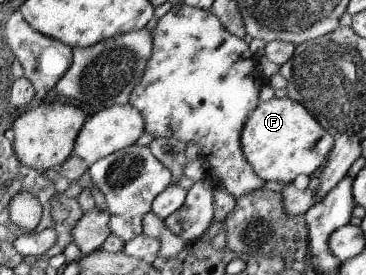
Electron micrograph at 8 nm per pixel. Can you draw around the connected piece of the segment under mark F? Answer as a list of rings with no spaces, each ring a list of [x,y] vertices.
[[[286,97],[260,102],[250,113],[241,132],[240,146],[255,175],[266,181],[293,183],[300,174],[311,176],[323,167],[334,139],[306,110],[304,105]]]

